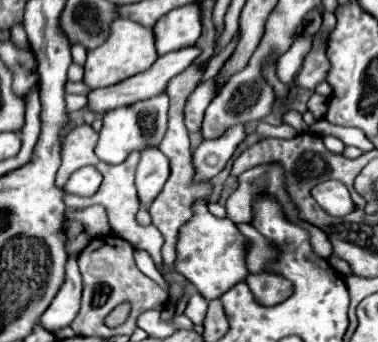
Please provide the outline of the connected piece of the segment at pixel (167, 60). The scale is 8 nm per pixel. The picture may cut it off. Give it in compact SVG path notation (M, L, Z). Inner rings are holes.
M194 46L176 50L176 52L168 52L168 54L160 56L146 72L140 72L140 74L136 74L136 76L132 76L132 78L126 78L126 80L122 80L122 82L118 82L118 84L106 86L106 88L90 90L90 94L86 96L86 98L88 98L88 104L86 104L86 106L88 106L92 112L110 112L110 110L116 110L116 108L130 106L130 104L134 104L134 102L152 98L152 96L164 92L168 80L170 80L172 76L180 74L184 68L188 68L188 66L194 62L194 58L196 58L198 54L200 54L198 48L194 48Z

